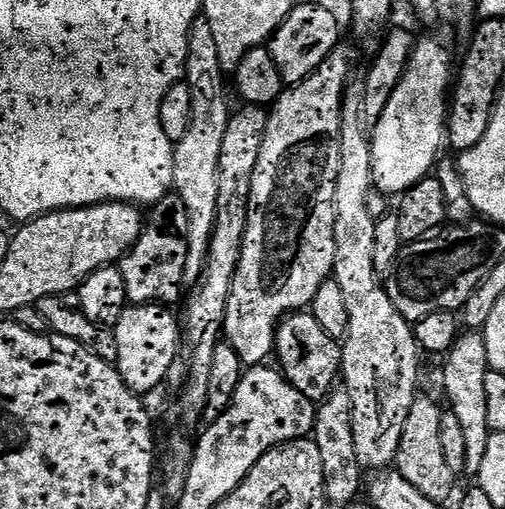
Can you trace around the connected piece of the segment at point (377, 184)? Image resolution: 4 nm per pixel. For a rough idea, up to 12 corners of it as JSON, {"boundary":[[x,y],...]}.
{"boundary":[[414,44],[372,127],[374,187],[401,196],[440,158],[450,51]]}

